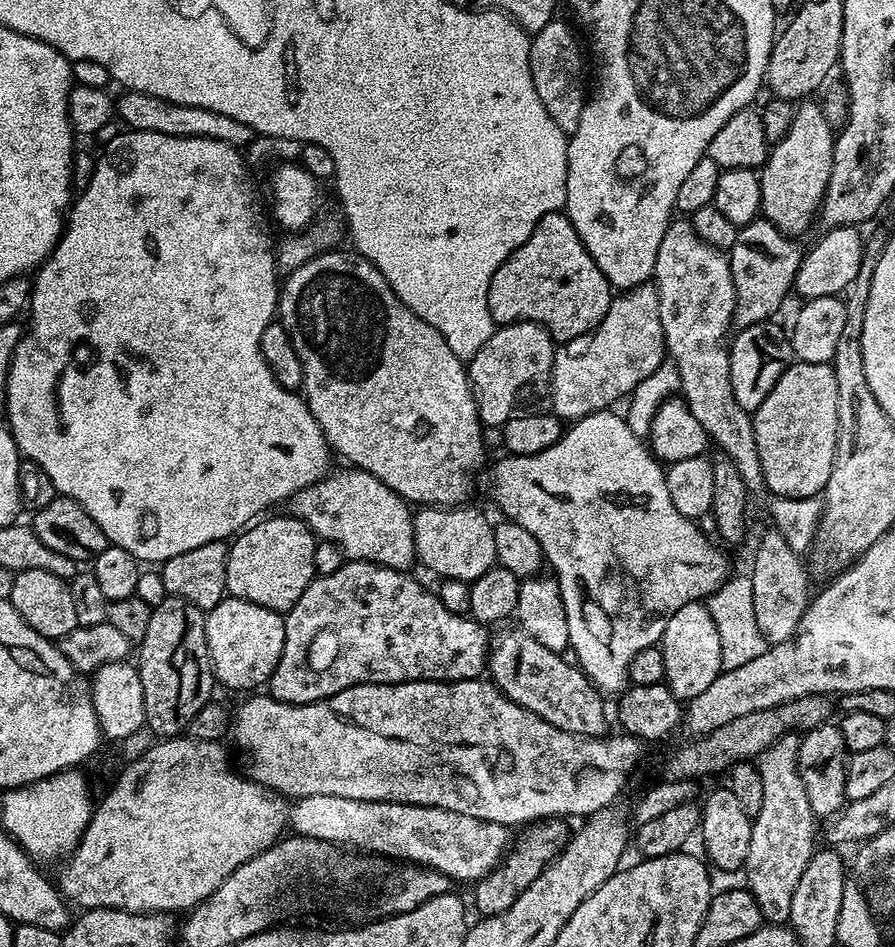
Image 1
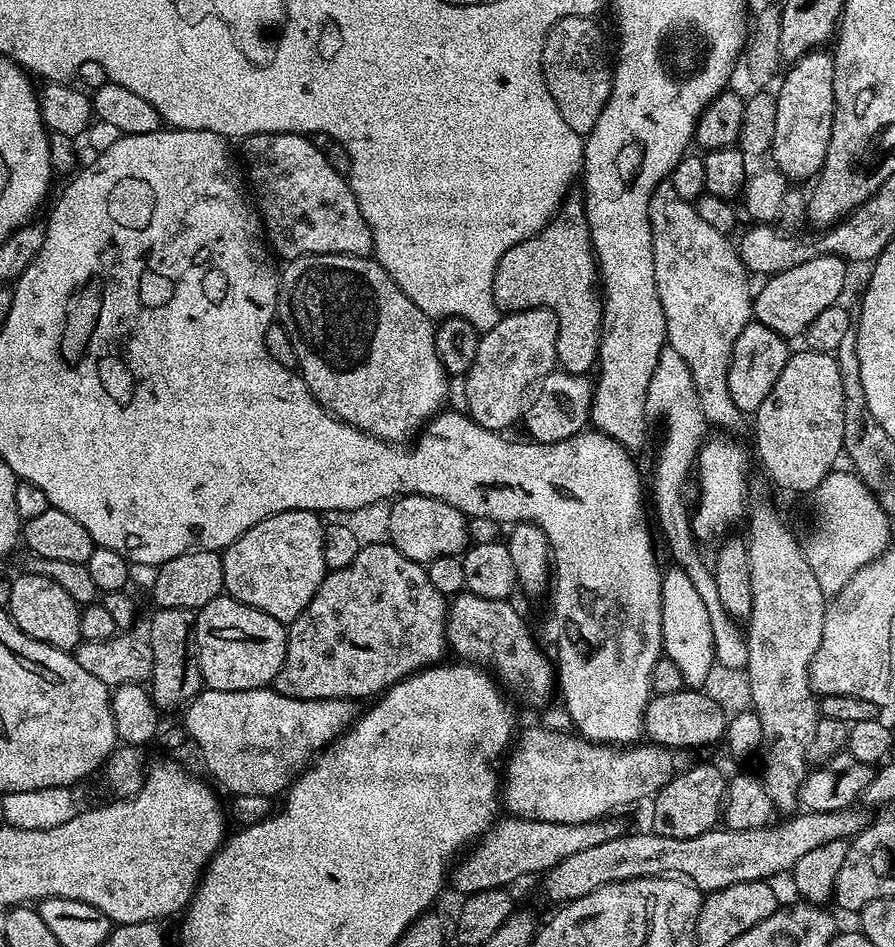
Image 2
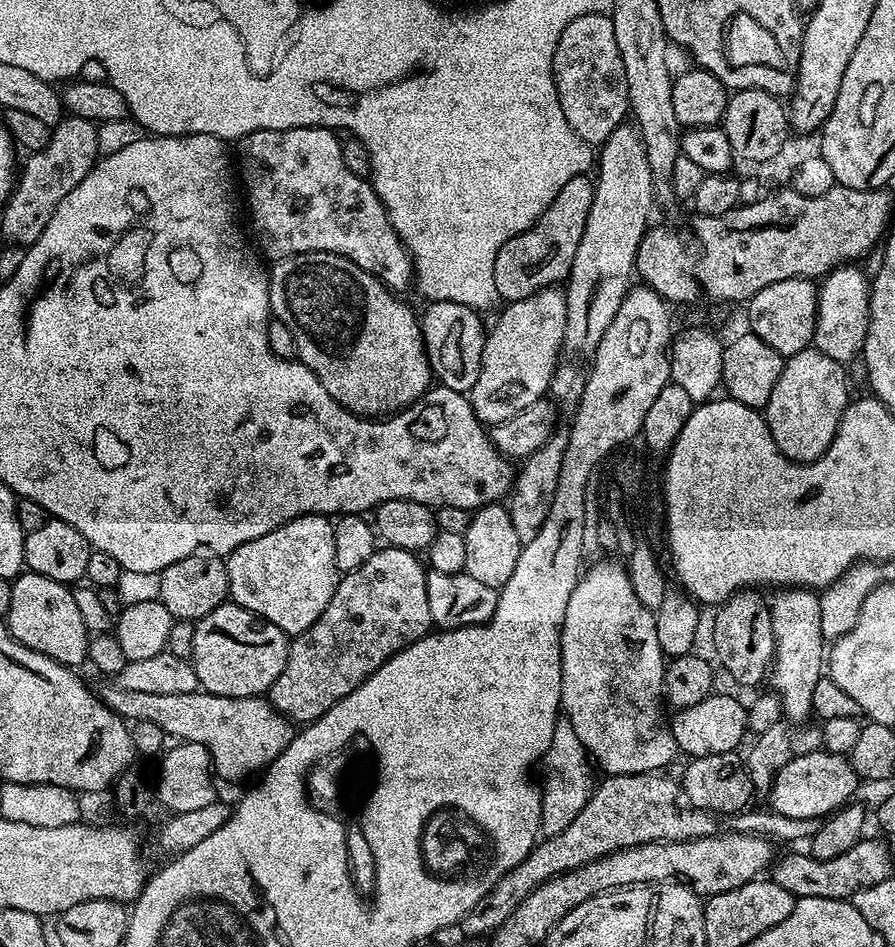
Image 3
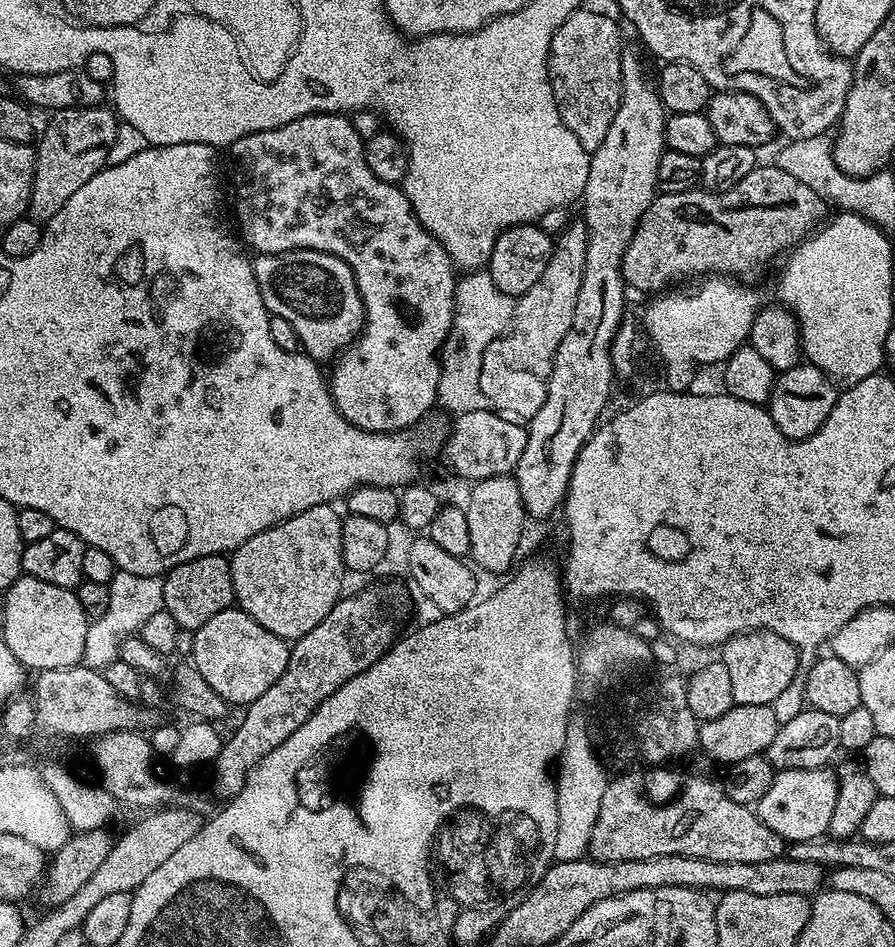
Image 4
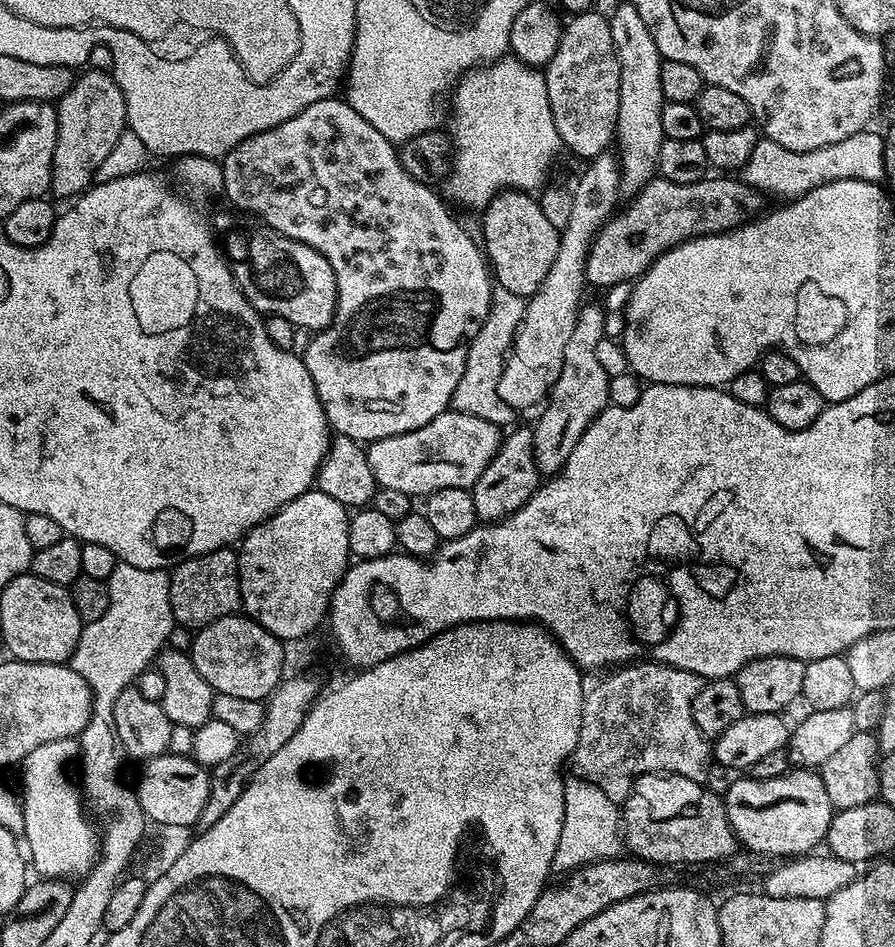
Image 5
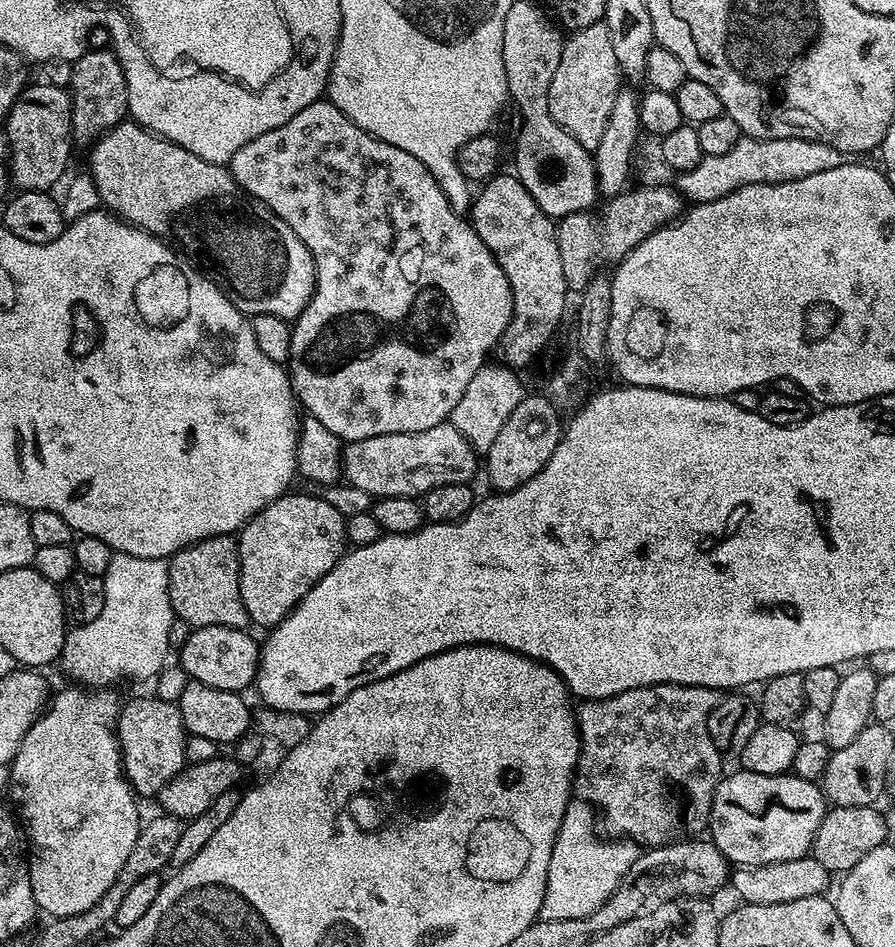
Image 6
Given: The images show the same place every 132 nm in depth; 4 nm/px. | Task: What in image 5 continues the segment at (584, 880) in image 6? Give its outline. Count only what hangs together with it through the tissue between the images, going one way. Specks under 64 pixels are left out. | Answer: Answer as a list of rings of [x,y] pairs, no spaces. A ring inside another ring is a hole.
[[[579,778],[569,779],[564,785],[564,817],[562,838],[554,850],[552,872],[567,874],[599,860],[614,860],[622,852],[622,812],[617,801],[606,798],[598,786]]]

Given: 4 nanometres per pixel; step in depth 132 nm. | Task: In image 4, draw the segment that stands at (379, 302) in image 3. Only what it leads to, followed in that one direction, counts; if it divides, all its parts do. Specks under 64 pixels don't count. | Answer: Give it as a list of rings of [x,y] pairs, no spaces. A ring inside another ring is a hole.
[[[279,252],[273,256],[257,255],[252,260],[254,278],[258,282],[258,290],[262,294],[262,302],[269,313],[278,318],[286,318],[290,326],[294,326],[294,334],[298,334],[300,348],[317,362],[335,361],[336,357],[360,335],[364,324],[364,303],[360,297],[358,286],[354,282],[354,274],[346,262],[325,252]]]

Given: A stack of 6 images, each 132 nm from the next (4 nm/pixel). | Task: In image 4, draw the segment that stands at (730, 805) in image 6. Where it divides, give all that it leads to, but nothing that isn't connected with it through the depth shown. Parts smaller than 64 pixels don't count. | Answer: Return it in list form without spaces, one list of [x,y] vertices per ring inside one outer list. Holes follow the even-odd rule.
[[[831,767],[786,768],[777,771],[774,782],[766,794],[754,805],[760,820],[785,842],[797,840],[819,841],[830,826],[830,814],[834,814],[834,798],[838,798],[840,781]]]

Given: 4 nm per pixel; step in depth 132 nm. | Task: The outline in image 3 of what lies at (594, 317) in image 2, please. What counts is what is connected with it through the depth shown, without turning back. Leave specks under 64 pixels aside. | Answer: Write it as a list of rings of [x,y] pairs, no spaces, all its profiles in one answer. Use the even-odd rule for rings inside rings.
[[[591,175],[570,178],[570,182],[566,182],[566,186],[558,190],[558,198],[554,198],[554,202],[550,202],[550,206],[541,214],[540,221],[530,230],[510,238],[510,242],[506,242],[502,250],[498,250],[498,258],[494,258],[494,286],[501,301],[511,302],[530,298],[530,294],[538,290],[560,286],[567,281],[570,266],[574,262],[574,254],[578,254],[578,242],[582,238],[582,230],[586,226],[586,214],[590,214],[590,206],[594,202],[595,189],[596,185]]]

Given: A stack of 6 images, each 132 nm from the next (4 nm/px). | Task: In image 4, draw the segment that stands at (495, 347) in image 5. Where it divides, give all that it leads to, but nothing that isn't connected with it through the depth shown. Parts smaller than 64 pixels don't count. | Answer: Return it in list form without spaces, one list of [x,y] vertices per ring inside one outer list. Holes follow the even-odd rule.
[[[475,269],[463,275],[458,281],[455,290],[455,310],[453,312],[454,340],[445,341],[441,349],[440,376],[438,378],[437,405],[446,409],[451,415],[457,416],[462,413],[470,413],[473,410],[488,408],[486,396],[481,390],[482,358],[485,356],[486,347],[507,331],[512,323],[515,299],[502,293],[494,284],[491,275],[485,269]]]

